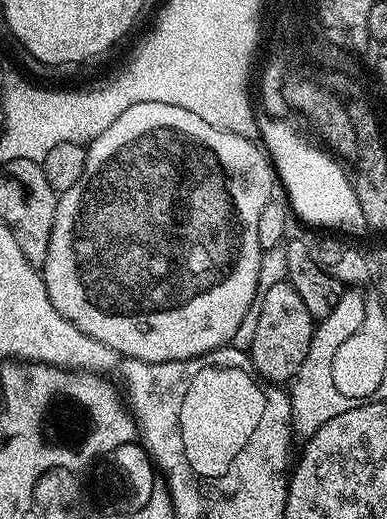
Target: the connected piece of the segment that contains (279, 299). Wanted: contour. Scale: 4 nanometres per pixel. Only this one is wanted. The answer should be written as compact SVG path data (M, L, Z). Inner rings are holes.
M289 282L272 286L272 290L261 293L253 319L256 322L256 334L252 334L248 355L255 373L263 381L279 386L293 381L300 366L304 366L304 358L308 358L308 346L312 346L316 327L316 319L304 306L300 294Z

